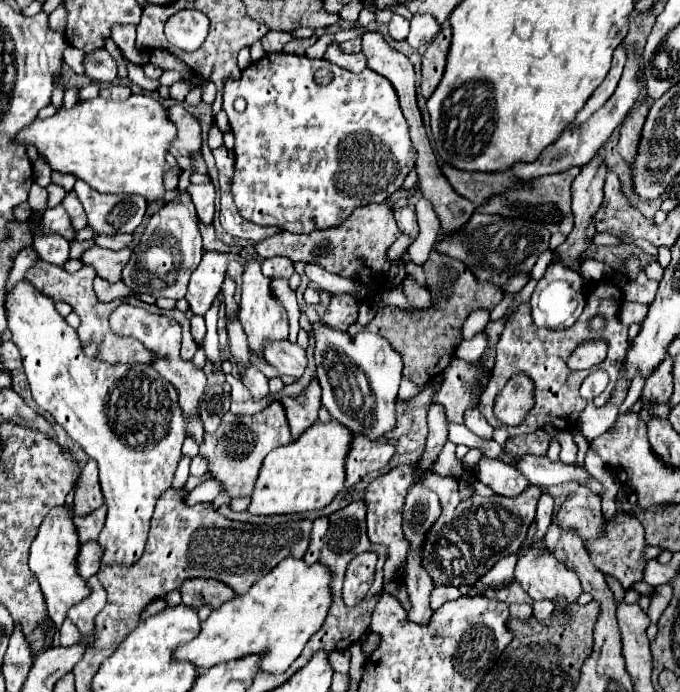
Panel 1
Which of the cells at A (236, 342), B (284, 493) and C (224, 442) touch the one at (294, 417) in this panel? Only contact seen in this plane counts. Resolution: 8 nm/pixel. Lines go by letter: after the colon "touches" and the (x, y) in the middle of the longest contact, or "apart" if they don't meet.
A: apart
B: touches (305, 430)
C: touches (286, 419)

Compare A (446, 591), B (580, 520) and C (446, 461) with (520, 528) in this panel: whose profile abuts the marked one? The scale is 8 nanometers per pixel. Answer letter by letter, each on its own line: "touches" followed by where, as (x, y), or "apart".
A: touches (447, 584)
B: apart
C: touches (445, 476)

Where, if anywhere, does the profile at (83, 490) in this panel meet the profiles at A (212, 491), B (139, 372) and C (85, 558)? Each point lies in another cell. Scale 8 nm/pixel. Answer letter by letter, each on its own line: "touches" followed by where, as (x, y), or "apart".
A: apart
B: touches (99, 480)
C: apart

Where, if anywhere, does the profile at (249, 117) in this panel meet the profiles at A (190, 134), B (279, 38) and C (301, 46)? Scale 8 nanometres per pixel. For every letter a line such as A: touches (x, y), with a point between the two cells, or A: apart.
A: apart
B: touches (274, 52)
C: touches (293, 53)

